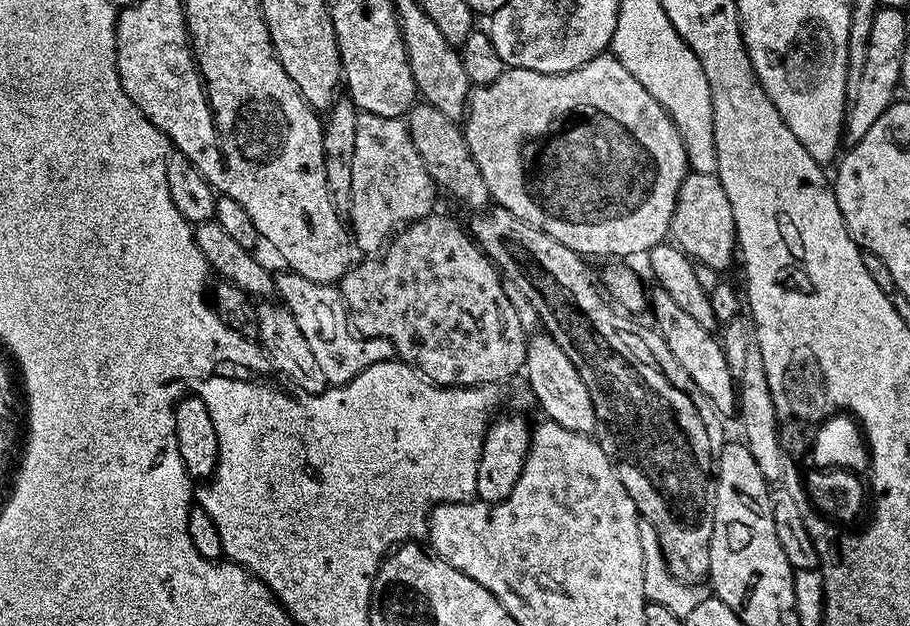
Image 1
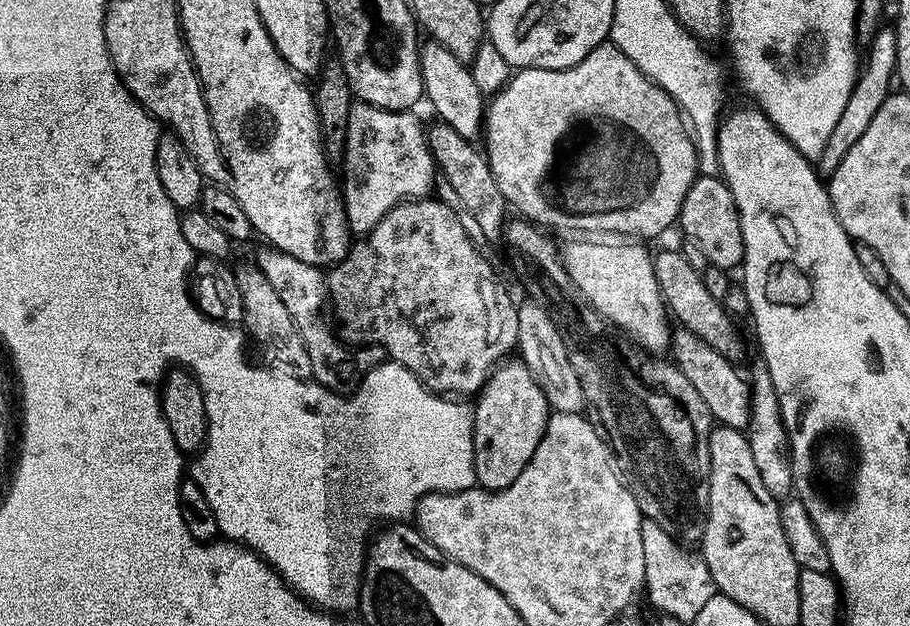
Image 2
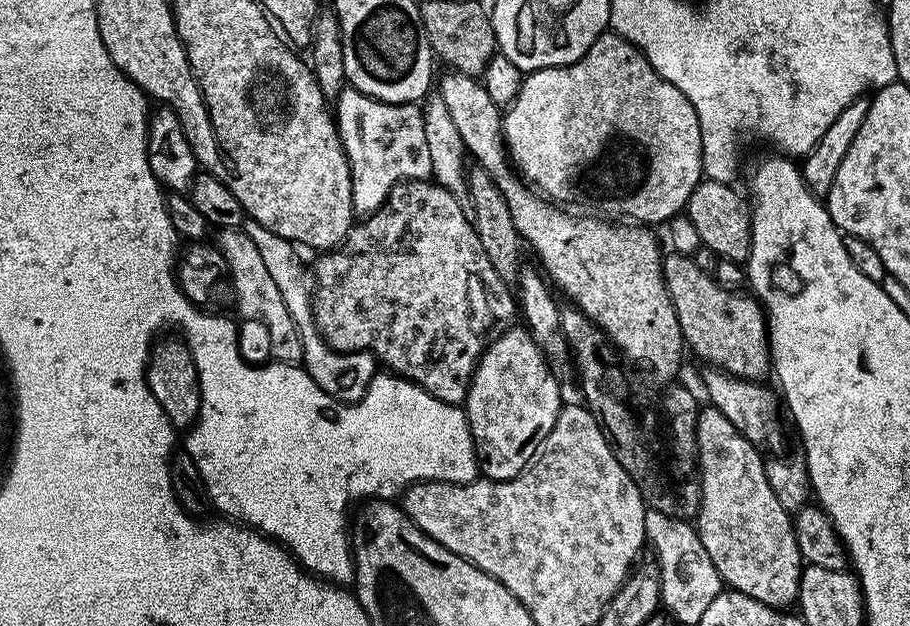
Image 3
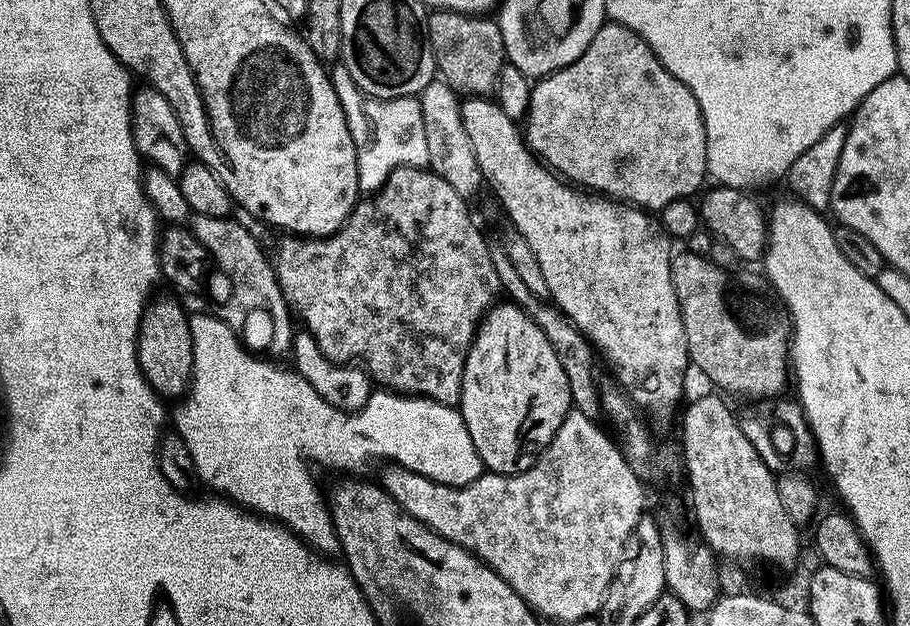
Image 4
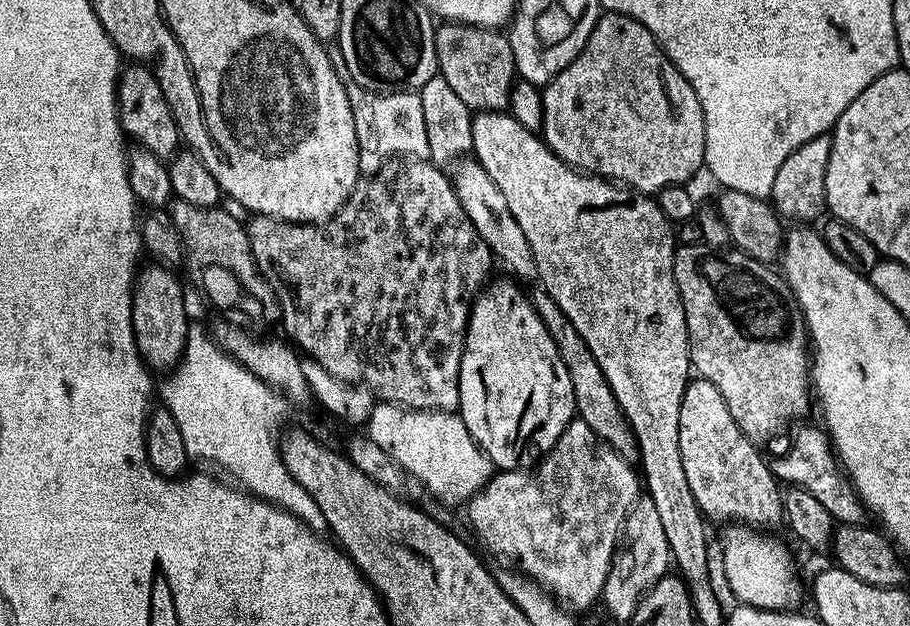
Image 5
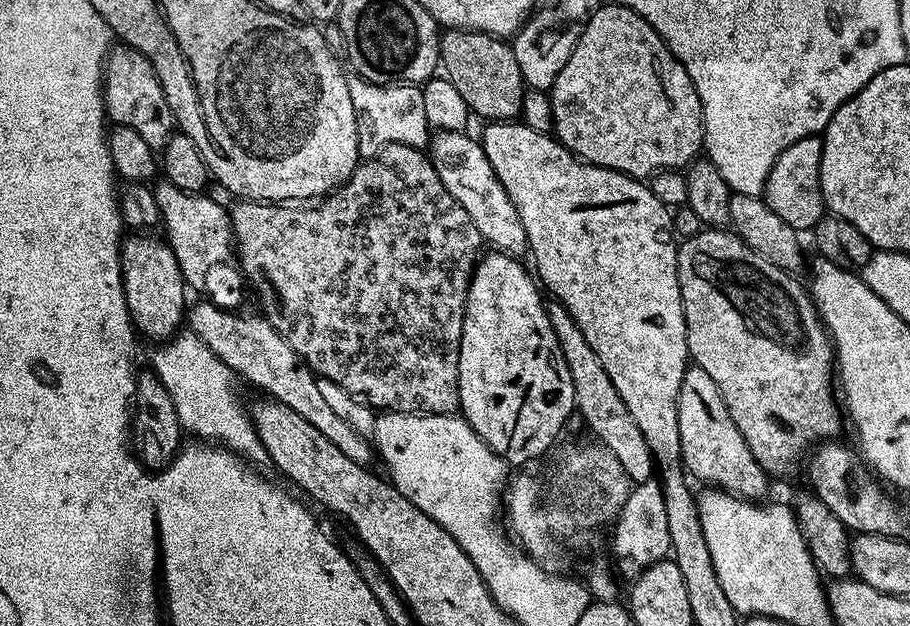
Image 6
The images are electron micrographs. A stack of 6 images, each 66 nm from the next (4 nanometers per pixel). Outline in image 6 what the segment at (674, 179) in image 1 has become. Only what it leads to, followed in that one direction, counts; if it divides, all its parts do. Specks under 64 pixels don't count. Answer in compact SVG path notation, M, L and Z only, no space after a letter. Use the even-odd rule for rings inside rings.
M618 2L591 9L582 34L550 89L554 135L581 160L627 176L648 178L665 169L684 170L701 155L704 111L698 90L666 42L634 10Z

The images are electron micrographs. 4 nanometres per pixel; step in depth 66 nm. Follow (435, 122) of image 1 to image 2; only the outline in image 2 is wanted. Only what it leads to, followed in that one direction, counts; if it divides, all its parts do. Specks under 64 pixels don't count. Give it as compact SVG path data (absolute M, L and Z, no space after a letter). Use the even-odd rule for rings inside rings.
M436 122L433 128L426 132L428 148L432 158L436 161L442 176L450 182L450 186L458 194L459 201L466 210L471 211L471 216L478 222L488 241L496 242L506 232L506 221L510 216L510 205L505 200L502 190L498 190L498 182L488 165L487 155L475 147L473 141L462 138L458 130L443 122ZM509 212L509 213L508 213Z

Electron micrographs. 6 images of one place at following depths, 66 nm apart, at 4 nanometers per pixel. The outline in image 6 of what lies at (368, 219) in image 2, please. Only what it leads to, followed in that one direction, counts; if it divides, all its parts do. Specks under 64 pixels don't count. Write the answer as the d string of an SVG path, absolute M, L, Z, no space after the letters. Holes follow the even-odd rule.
M358 75L348 76L350 102L354 102L354 114L358 122L358 142L361 157L377 156L383 148L391 144L405 144L411 148L427 149L430 144L430 127L426 118L425 103L421 89L414 84L375 84Z

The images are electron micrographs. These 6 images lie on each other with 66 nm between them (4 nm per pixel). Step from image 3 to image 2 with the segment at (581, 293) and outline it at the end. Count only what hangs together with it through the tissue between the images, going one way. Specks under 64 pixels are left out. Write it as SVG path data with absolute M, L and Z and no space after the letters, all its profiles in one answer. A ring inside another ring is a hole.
M424 42L420 45L420 73L424 83L424 96L432 103L443 123L450 125L462 138L475 141L481 135L486 115L486 96L478 90L469 65L454 58L446 46L435 42ZM640 242L616 243L620 244L563 245L564 268L586 302L590 302L598 314L602 314L637 348L648 354L667 353L674 328L668 306L660 293L658 278L654 278L653 253L647 252Z

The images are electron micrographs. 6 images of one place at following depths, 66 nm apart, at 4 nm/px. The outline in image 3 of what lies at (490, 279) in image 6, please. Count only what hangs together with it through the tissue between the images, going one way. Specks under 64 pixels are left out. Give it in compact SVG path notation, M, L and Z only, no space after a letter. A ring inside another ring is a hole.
M523 326L508 328L496 341L494 340L485 347L476 369L472 371L466 415L472 431L472 443L475 446L479 473L487 480L509 481L510 478L524 472L524 469L531 464L533 455L546 438L546 434L554 430L554 422L562 407L561 381L552 373L544 351L534 342L527 328Z

